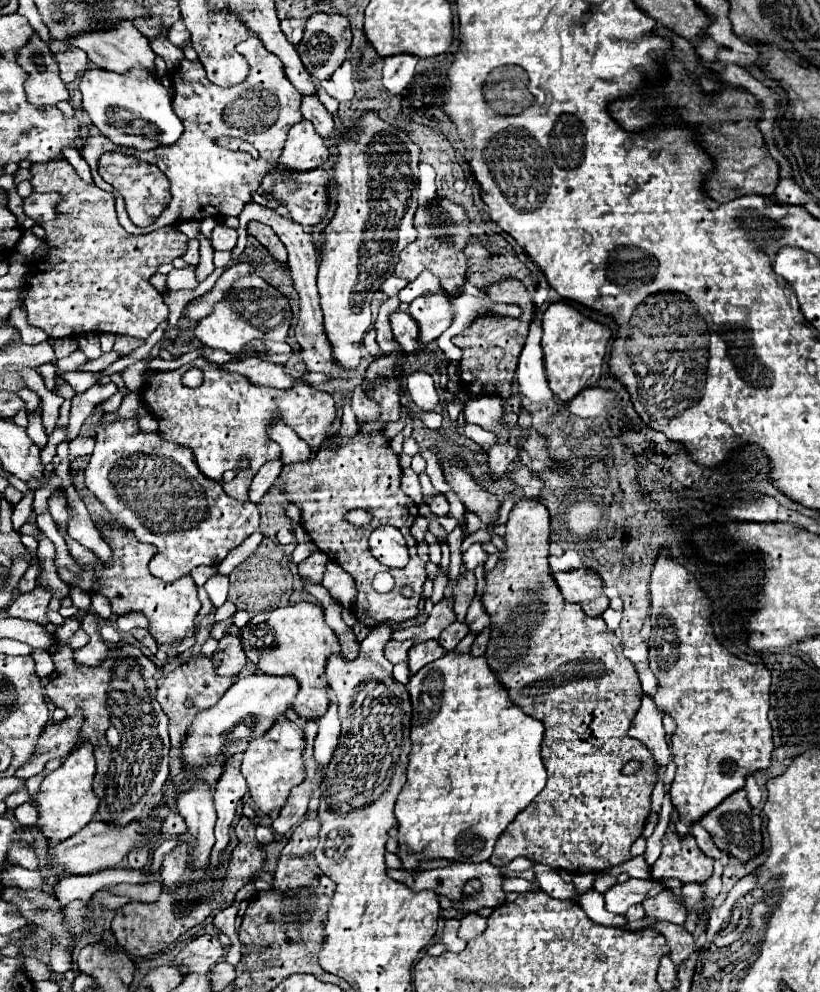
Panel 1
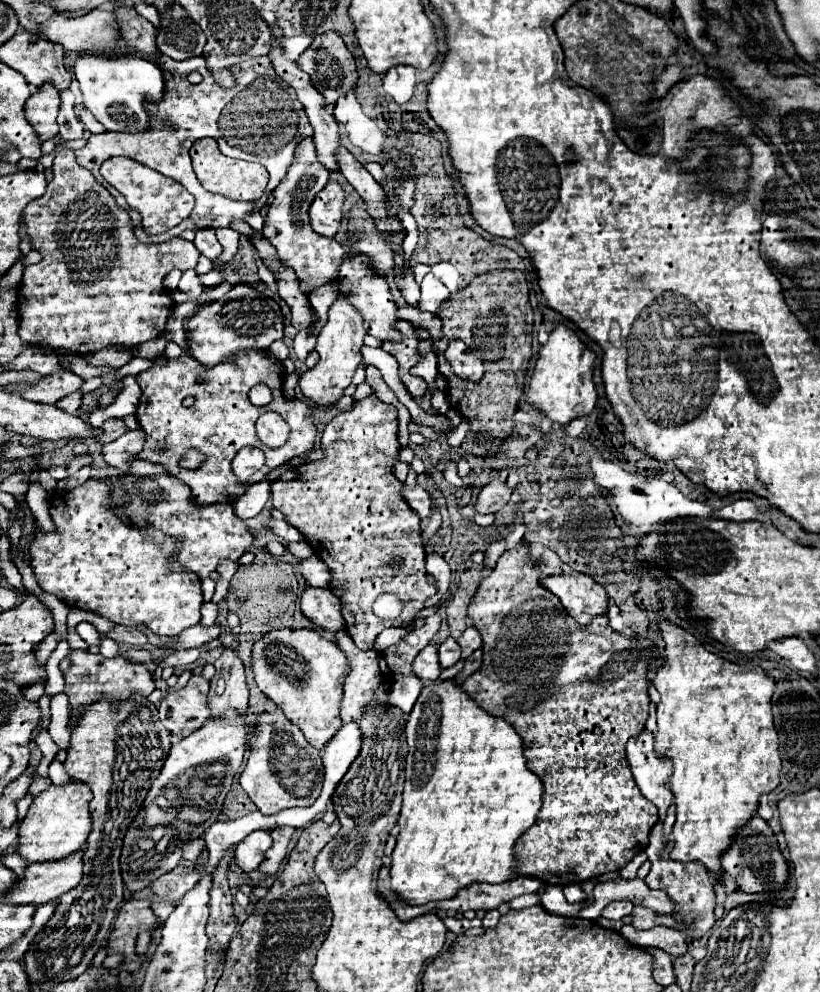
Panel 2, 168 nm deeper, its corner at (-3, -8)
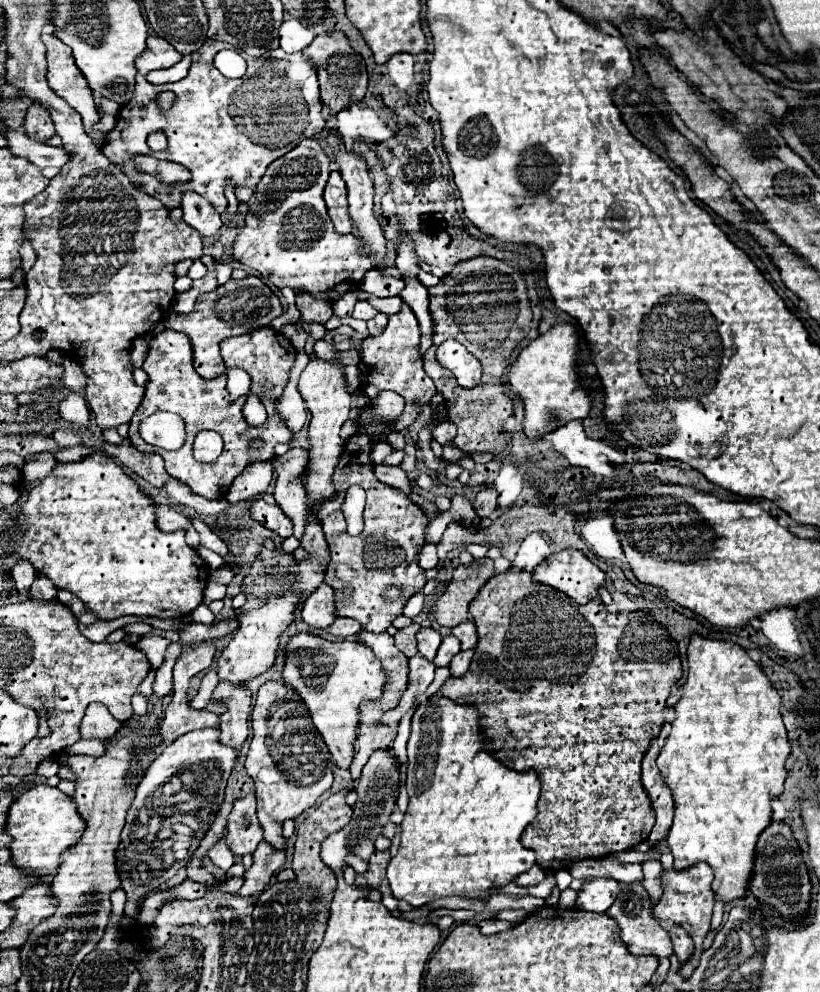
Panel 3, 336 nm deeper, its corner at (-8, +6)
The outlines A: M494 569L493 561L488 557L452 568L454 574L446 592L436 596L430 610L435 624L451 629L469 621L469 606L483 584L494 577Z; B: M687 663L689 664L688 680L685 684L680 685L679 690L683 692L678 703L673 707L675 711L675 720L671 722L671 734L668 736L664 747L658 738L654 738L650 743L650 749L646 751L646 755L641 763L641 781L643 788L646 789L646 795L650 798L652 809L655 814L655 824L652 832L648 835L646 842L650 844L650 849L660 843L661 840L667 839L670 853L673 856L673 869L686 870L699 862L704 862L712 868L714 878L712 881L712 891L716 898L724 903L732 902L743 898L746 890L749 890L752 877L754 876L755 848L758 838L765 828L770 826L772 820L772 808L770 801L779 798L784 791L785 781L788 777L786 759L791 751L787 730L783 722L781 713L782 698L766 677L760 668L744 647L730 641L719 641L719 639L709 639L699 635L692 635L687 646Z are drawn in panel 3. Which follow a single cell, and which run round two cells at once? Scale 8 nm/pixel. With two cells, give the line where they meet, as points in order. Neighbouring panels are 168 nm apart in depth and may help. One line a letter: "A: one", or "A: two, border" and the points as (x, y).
A: one
B: two, border (662, 748), (658, 752), (655, 763), (663, 783), (671, 792), (674, 808), (667, 838)

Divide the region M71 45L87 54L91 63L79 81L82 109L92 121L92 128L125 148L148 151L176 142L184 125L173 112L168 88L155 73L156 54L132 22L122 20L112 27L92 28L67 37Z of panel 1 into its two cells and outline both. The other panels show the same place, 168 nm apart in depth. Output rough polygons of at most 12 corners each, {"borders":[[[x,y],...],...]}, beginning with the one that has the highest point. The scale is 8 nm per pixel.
{"borders":[[[132,22],[67,37],[98,68],[155,73],[156,54]],[[91,63],[75,85],[94,130],[148,151],[184,131],[170,92],[139,65]]]}

